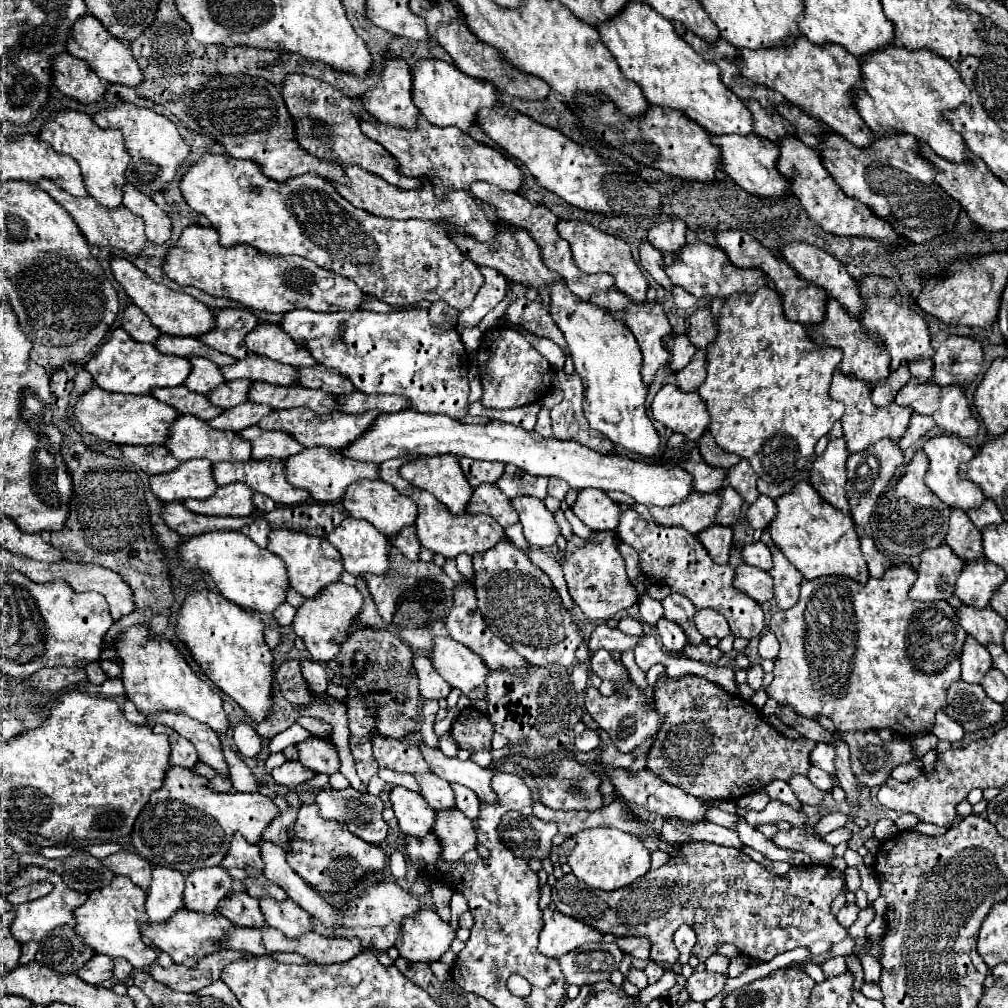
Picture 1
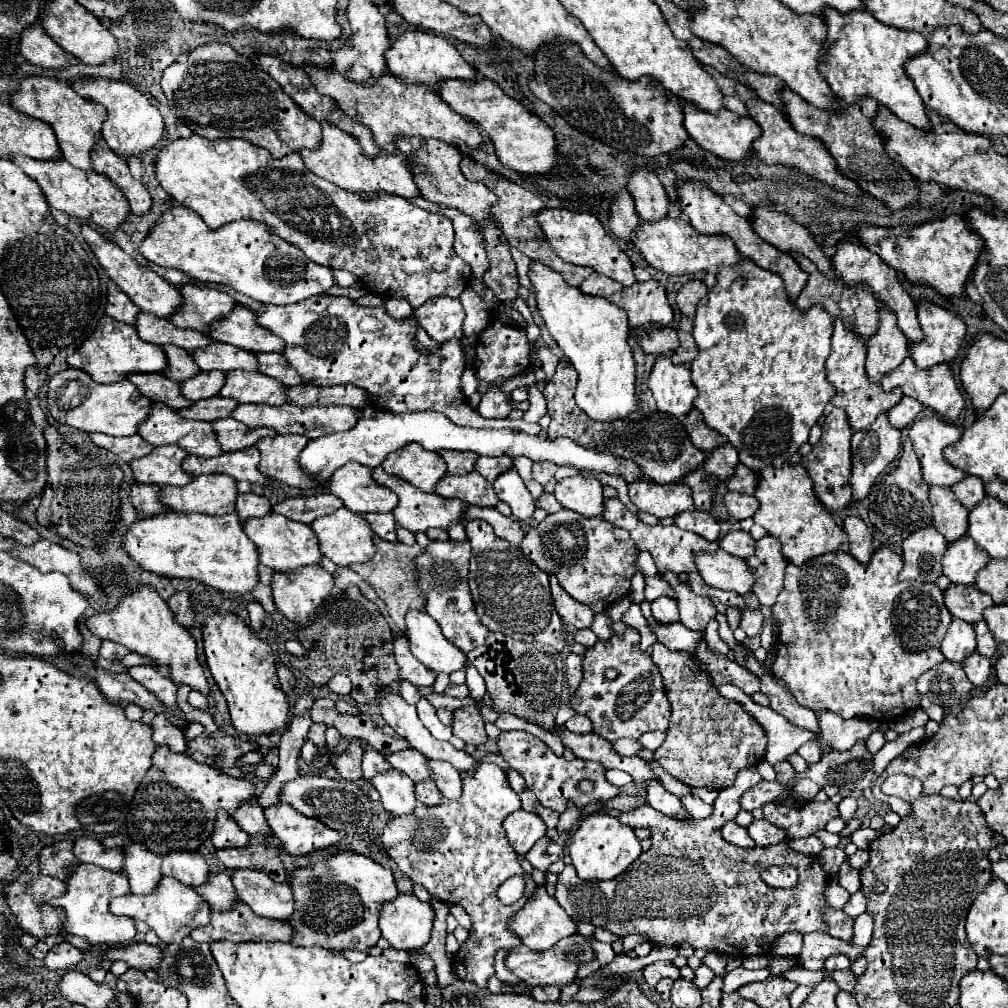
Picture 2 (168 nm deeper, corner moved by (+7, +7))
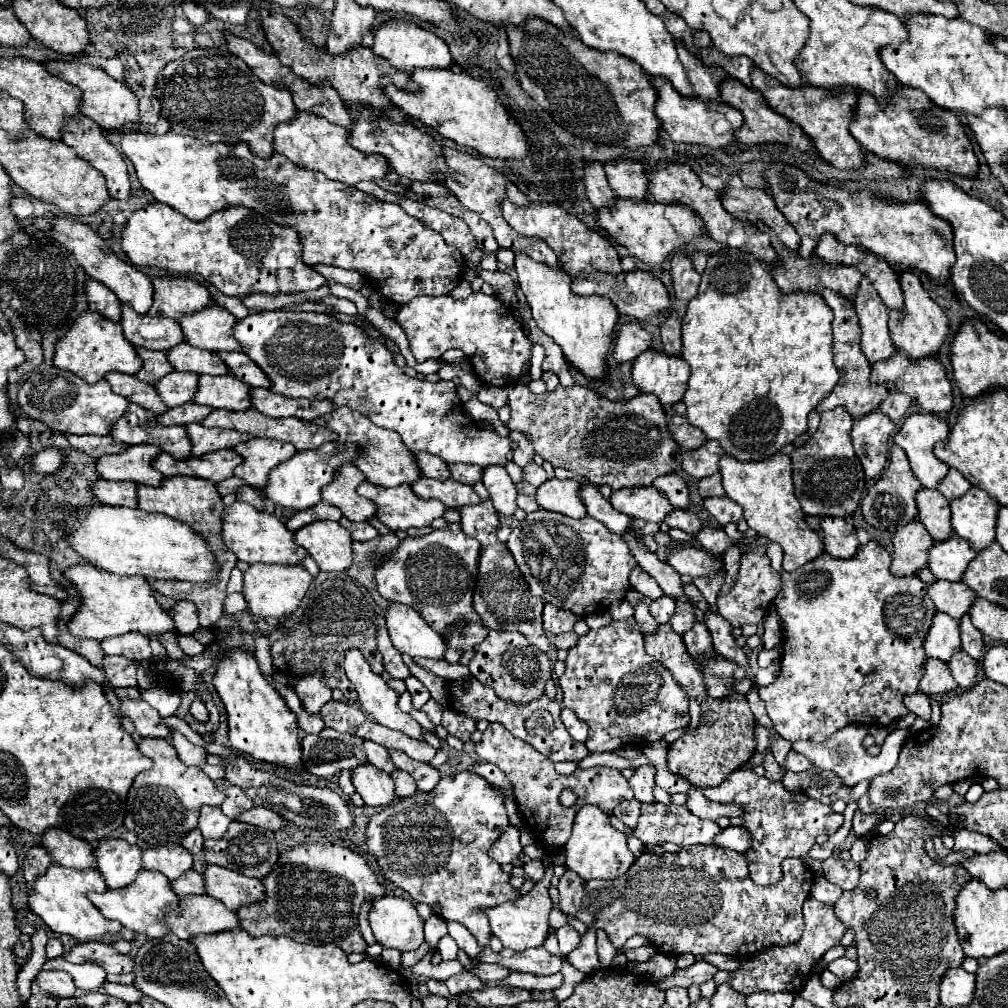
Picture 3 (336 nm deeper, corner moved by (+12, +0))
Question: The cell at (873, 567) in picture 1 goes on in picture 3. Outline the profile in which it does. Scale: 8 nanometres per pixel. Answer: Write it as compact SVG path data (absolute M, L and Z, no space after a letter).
M824 517L820 523L824 531L824 545L826 553L836 559L852 559L860 547L856 529L848 519L842 517Z

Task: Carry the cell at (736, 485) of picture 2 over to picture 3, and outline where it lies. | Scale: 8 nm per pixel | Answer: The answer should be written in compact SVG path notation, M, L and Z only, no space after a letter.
M716 473L716 475L710 475L706 479L700 479L698 491L702 497L724 497L726 491L722 487L722 475Z

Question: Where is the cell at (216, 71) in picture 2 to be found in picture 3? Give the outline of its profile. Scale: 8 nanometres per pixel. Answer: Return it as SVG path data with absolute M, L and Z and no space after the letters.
M198 47L186 51L180 59L170 61L160 73L156 99L162 107L160 115L170 123L174 133L228 145L246 143L250 151L262 159L268 159L274 153L274 127L290 123L298 113L288 89L264 85L250 67L226 47Z

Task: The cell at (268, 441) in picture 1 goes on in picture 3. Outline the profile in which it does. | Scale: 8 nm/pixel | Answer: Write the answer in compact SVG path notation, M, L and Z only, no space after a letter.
M190 423L186 425L186 431L192 439L192 455L200 457L212 451L220 451L220 449L234 449L236 443L240 441L248 441L252 439L250 435L242 435L240 431L230 431L230 429L206 429L200 423Z

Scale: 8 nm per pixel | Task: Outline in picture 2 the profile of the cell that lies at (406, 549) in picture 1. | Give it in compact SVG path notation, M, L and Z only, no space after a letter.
M391 512L389 514L365 514L363 518L369 522L371 530L379 538L389 540L389 542L397 540L397 536L395 536L395 520L393 520L393 514Z

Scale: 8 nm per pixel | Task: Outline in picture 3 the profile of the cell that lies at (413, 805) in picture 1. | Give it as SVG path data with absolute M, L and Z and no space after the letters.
M370 763L360 765L352 771L352 783L370 807L386 807L396 799L394 783L388 773L372 767Z

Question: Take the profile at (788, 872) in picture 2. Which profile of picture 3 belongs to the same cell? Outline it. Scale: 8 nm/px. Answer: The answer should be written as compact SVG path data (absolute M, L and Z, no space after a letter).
M750 765L734 771L720 787L704 789L704 795L716 803L742 803L746 807L744 827L752 831L752 847L744 853L752 881L756 885L772 885L782 877L780 863L786 857L806 857L816 837L826 833L832 835L844 821L840 813L834 813L830 805L806 797L804 793L784 791L782 783L758 777Z

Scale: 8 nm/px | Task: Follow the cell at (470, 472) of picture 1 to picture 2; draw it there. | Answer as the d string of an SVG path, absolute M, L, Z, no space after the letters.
M441 450L441 458L447 464L447 474L467 474L473 470L473 460L477 458L475 452L461 452L461 450Z

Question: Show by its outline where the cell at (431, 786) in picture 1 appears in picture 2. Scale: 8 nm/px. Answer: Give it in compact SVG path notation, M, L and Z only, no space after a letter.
M399 750L399 752L393 752L393 754L385 754L385 760L395 766L397 770L401 770L403 774L407 774L413 782L417 780L429 780L429 768L425 768L425 756L417 750Z

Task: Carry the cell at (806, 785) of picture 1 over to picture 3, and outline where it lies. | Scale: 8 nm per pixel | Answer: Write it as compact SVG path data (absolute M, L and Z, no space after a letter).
M766 755L766 759L764 759L764 769L766 769L766 777L768 777L770 781L780 781L780 779L784 777L784 769L774 761L772 755Z

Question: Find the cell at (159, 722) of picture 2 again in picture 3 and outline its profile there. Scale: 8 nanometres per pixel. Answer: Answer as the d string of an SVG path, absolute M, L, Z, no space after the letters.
M142 699L122 701L120 703L120 715L126 715L134 721L136 733L140 737L152 737L152 739L154 737L156 739L168 739L170 737L170 729L166 727L160 713Z

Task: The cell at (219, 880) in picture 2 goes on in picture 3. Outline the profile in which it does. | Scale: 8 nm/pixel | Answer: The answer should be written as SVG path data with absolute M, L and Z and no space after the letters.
M190 869L188 873L184 873L180 879L172 883L172 889L180 899L192 895L204 895L204 877L198 871Z

